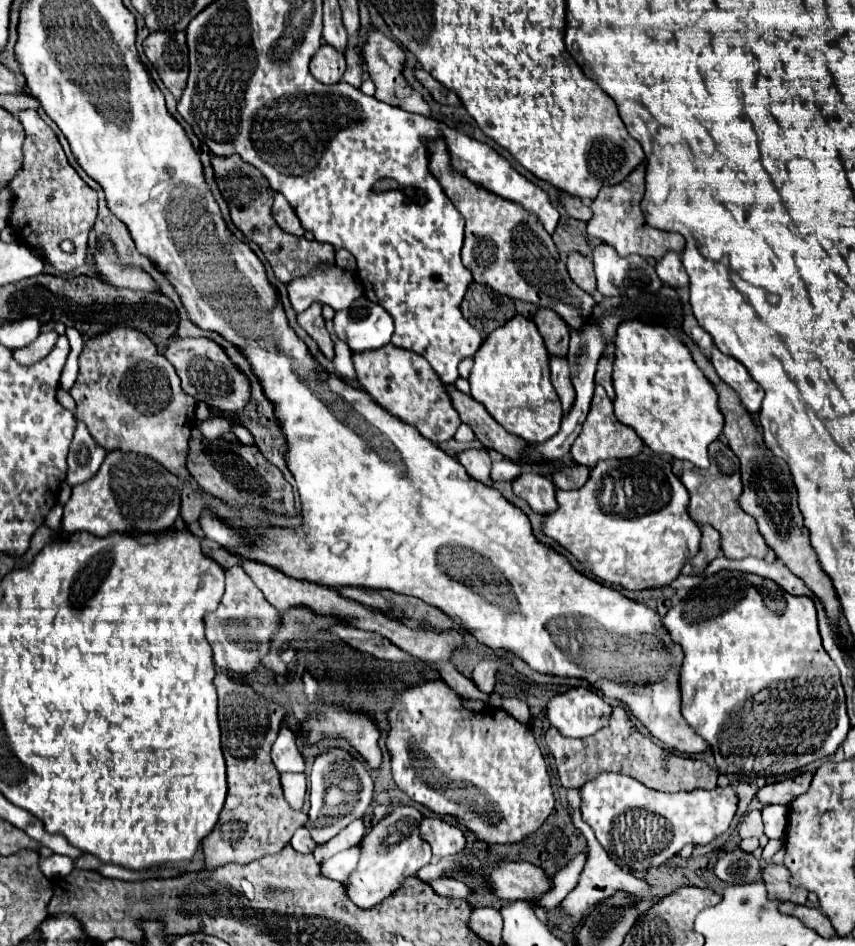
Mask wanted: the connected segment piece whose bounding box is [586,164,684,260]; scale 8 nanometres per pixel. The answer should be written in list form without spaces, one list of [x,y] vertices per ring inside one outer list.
[[[640,164],[628,178],[624,178],[624,182],[620,182],[616,186],[602,188],[598,192],[596,200],[590,206],[590,210],[594,214],[588,220],[586,230],[588,230],[590,236],[600,238],[604,244],[612,246],[622,256],[640,254],[644,258],[660,260],[670,250],[680,254],[684,250],[684,236],[672,234],[672,232],[662,232],[662,230],[656,230],[656,228],[648,226],[646,218],[640,210],[640,200],[644,196],[644,170],[646,170],[646,166]]]

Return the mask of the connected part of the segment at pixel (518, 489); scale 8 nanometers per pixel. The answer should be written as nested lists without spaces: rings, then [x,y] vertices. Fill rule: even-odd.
[[[524,472],[520,478],[516,478],[516,482],[512,484],[512,490],[516,496],[524,498],[534,512],[542,516],[558,508],[556,486],[548,476],[542,476],[536,472]]]

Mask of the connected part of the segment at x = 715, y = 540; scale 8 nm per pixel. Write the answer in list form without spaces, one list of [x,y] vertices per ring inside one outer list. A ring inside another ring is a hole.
[[[704,526],[702,528],[702,542],[700,542],[700,552],[698,556],[694,556],[690,560],[690,566],[694,570],[694,574],[702,572],[722,550],[722,540],[720,540],[720,534],[712,528],[712,526]]]

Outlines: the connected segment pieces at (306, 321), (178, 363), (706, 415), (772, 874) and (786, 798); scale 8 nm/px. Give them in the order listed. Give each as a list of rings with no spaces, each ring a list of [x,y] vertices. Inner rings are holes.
[[[312,302],[312,306],[308,310],[304,310],[302,314],[298,314],[296,320],[310,334],[310,338],[318,344],[322,354],[328,360],[332,360],[334,358],[334,342],[332,342],[332,336],[328,334],[328,330],[324,328],[324,318],[322,318],[320,302]]]
[[[176,338],[172,340],[164,356],[172,366],[176,368],[182,388],[196,400],[196,402],[206,402],[210,408],[218,408],[222,412],[240,412],[246,408],[250,402],[250,380],[248,376],[228,358],[224,348],[216,344],[210,338]],[[208,360],[208,362],[204,362]]]
[[[624,322],[616,336],[616,360],[614,360],[614,414],[616,418],[632,426],[644,444],[656,454],[668,454],[670,458],[688,460],[698,468],[708,468],[708,446],[722,434],[724,416],[718,406],[718,394],[702,370],[692,360],[690,350],[676,340],[676,336],[664,326],[648,326],[644,322]]]
[[[766,864],[762,868],[762,880],[766,882],[768,896],[776,902],[794,902],[794,904],[806,904],[808,890],[804,888],[792,888],[790,886],[790,874],[788,868],[782,864]]]
[[[802,772],[792,780],[782,780],[782,782],[774,782],[768,784],[764,788],[760,788],[756,792],[756,800],[760,804],[782,804],[788,806],[788,802],[792,802],[792,798],[800,796],[804,790],[808,790],[812,780],[812,772]]]

